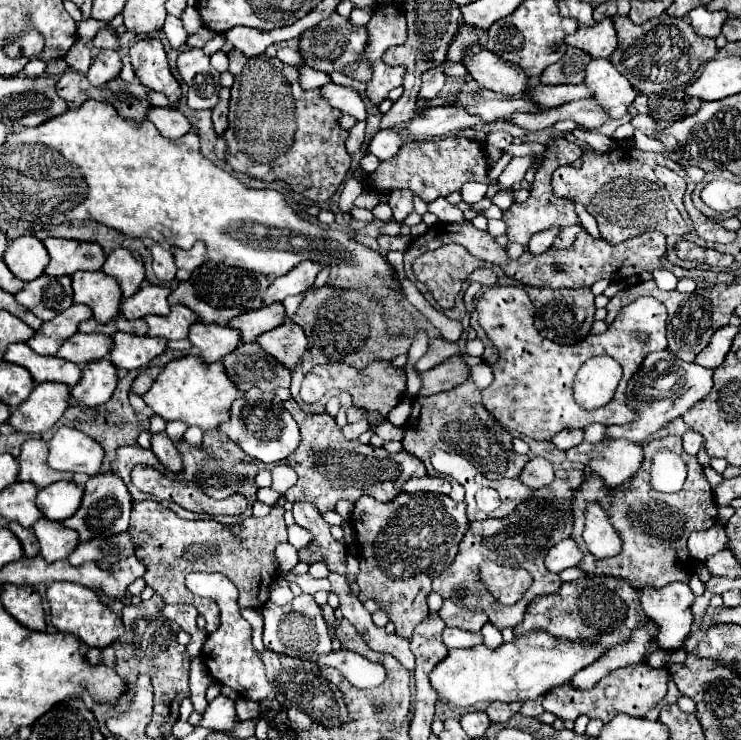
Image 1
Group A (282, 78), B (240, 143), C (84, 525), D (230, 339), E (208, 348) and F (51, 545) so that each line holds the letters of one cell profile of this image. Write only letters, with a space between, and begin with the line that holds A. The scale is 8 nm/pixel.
A B
C
D E
F

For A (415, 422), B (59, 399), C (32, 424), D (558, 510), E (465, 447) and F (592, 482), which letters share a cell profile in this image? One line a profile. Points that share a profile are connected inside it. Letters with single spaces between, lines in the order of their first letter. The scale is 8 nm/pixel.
A E
B C
D
F

